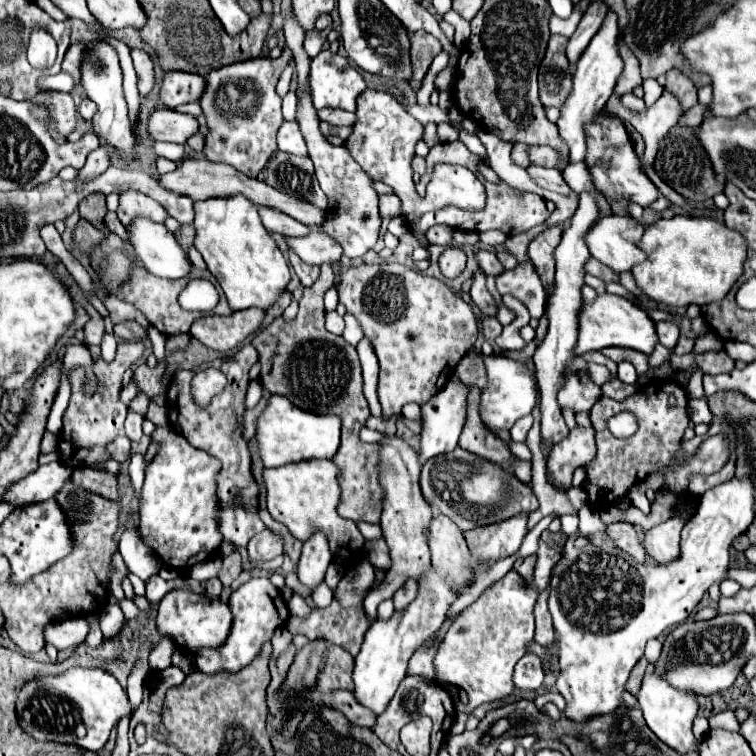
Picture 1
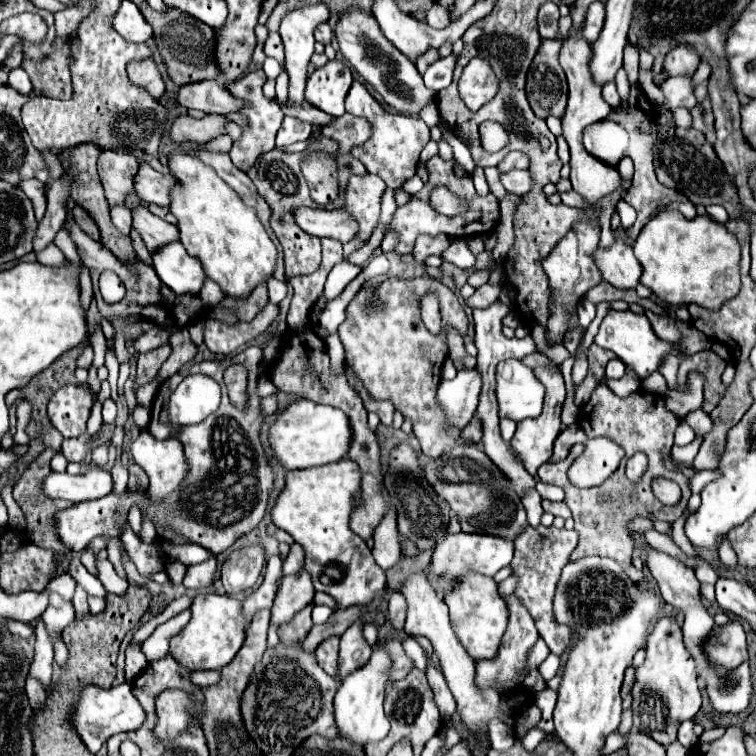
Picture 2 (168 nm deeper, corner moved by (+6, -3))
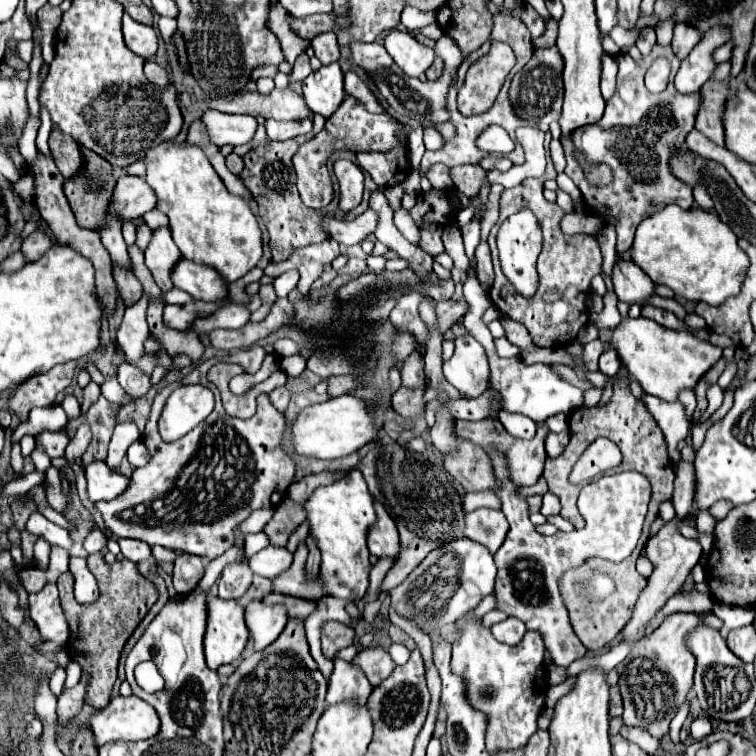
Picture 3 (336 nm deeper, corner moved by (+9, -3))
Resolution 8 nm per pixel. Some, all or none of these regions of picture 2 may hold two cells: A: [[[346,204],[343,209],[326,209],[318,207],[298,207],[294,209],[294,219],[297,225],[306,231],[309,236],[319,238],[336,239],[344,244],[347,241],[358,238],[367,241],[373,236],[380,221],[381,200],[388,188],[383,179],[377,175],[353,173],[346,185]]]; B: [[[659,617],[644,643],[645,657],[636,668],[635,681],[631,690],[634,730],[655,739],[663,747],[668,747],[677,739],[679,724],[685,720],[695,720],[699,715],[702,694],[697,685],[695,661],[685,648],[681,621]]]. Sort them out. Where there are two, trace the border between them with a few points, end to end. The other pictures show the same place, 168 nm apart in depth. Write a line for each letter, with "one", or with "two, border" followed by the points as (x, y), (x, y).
A: two, border (343, 208), (346, 208), (357, 222), (357, 237)
B: one

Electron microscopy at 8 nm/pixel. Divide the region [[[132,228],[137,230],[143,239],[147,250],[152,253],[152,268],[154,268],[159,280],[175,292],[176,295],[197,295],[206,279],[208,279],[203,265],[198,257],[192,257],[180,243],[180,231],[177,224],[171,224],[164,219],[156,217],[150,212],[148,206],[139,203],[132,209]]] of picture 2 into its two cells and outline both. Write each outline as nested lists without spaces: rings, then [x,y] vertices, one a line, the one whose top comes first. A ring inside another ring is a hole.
[[[141,202],[132,209],[132,228],[138,231],[147,250],[152,254],[171,243],[180,242],[177,224],[156,217],[150,212],[150,208],[143,206]]]
[[[180,242],[155,251],[152,260],[159,280],[178,296],[197,295],[208,279],[200,259],[189,255]]]

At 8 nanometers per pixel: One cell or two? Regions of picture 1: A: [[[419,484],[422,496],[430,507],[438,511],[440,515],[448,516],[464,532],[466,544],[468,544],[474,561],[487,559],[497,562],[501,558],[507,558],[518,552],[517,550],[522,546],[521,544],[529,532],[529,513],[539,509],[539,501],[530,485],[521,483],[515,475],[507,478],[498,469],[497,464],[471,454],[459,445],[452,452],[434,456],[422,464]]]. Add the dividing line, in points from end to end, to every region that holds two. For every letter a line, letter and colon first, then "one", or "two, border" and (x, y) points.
A: two, border (528, 513), (520, 511), (500, 521), (480, 525), (464, 532)

